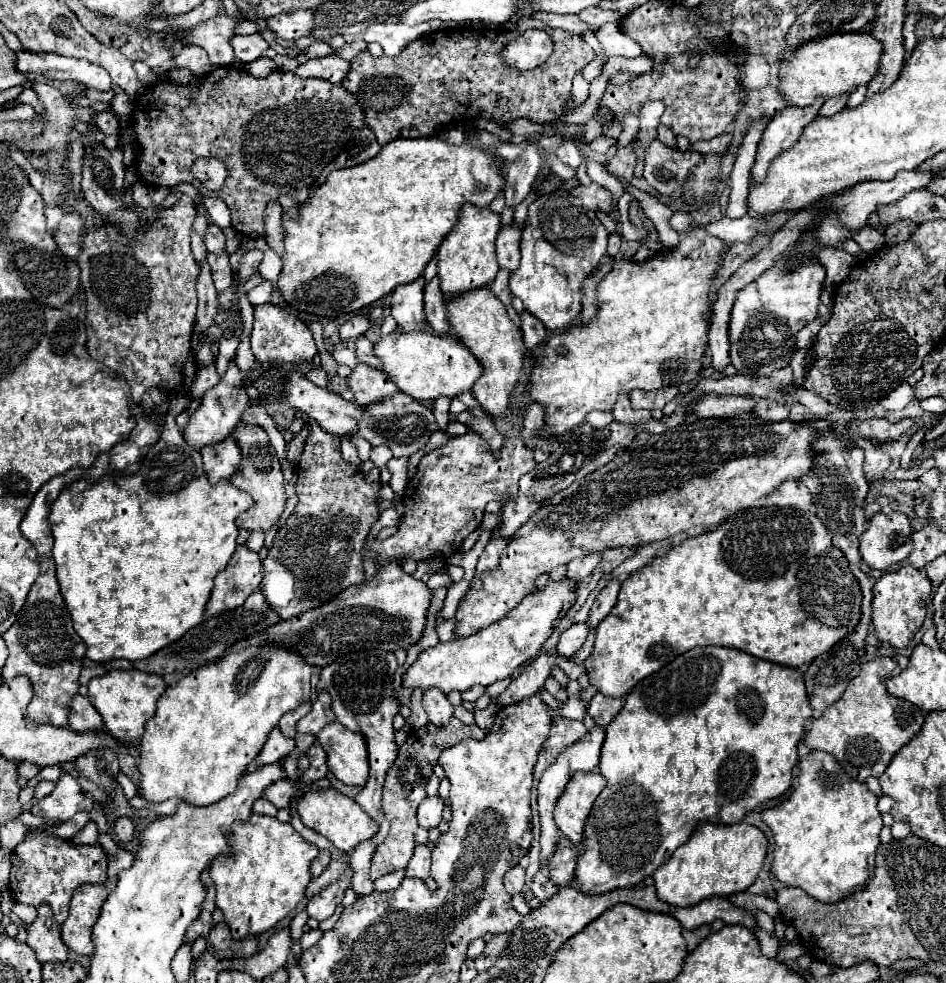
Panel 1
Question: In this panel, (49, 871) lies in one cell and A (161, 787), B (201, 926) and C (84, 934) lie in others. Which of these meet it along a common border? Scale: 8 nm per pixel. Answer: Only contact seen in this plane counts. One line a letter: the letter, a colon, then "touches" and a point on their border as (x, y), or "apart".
A: apart
B: apart
C: touches (74, 891)

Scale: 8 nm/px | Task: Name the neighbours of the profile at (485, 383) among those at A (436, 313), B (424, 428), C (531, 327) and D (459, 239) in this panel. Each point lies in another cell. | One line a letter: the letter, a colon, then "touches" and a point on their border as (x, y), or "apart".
A: touches (448, 318)
B: apart
C: touches (523, 342)
D: touches (467, 292)

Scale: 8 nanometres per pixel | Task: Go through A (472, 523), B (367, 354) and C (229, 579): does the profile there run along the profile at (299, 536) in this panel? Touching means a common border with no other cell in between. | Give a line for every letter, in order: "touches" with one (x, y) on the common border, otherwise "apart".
A: touches (363, 545)
B: apart
C: touches (261, 574)

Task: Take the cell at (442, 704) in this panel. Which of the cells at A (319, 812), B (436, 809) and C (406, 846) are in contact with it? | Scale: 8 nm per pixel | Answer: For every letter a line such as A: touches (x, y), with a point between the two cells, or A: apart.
A: apart
B: apart
C: touches (441, 725)

